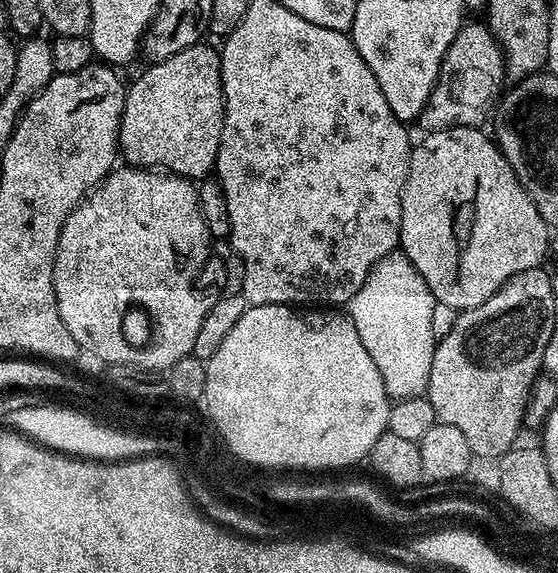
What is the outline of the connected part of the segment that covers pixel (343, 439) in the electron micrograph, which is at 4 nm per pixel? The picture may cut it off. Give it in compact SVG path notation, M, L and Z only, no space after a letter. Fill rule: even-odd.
M249 305L245 313L239 319L239 323L235 323L227 339L223 339L223 343L219 346L219 351L215 351L215 355L211 355L211 359L206 364L207 383L205 384L205 398L209 401L212 417L217 417L217 426L219 431L225 433L229 445L233 445L233 449L237 449L237 453L242 453L244 457L249 457L249 461L257 461L258 463L267 463L268 465L305 465L309 471L316 469L337 469L340 465L353 465L356 461L364 462L368 458L371 447L375 447L375 439L379 439L389 428L389 411L391 408L391 398L389 392L385 390L383 383L383 375L379 375L379 367L375 367L375 359L371 359L371 355L367 355L367 347L363 347L363 339L359 339L359 331L355 331L355 323L348 315L341 311L317 311L321 313L305 313L309 311L298 311L296 308L288 305Z

